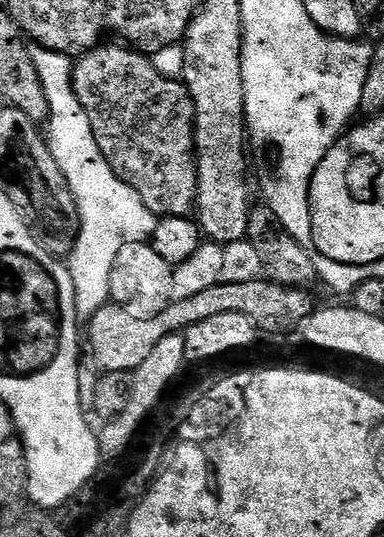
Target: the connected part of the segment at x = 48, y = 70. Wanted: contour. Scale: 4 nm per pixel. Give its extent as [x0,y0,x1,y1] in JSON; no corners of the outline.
[33,48,156,320]

